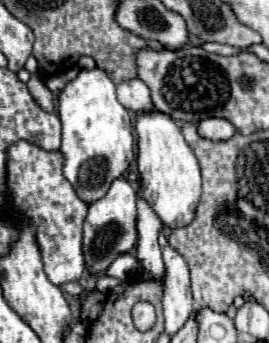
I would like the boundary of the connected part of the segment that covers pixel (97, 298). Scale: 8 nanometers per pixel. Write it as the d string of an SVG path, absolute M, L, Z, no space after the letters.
M91 291L87 295L87 301L81 307L81 319L83 319L85 325L89 325L89 319L95 319L101 313L101 309L103 309L103 303L101 301L103 299L105 299L105 295L99 293L99 291Z

